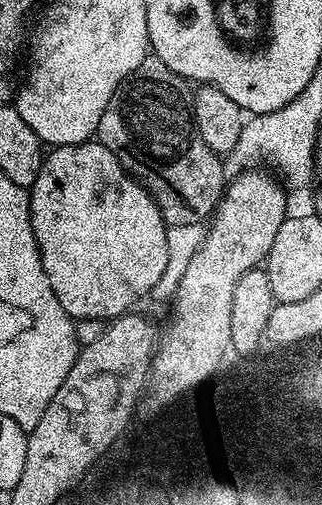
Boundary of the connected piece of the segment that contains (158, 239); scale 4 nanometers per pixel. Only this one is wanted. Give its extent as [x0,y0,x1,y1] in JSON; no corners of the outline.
[30,140,168,320]

